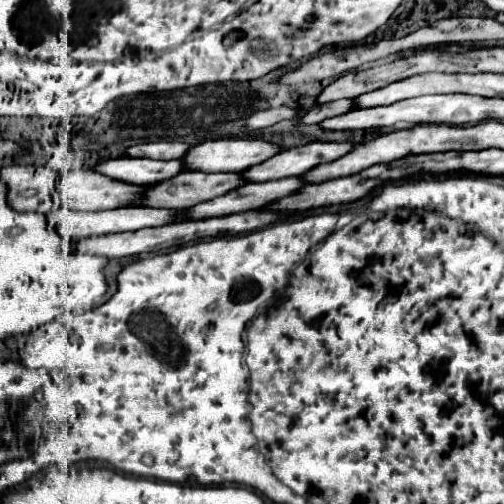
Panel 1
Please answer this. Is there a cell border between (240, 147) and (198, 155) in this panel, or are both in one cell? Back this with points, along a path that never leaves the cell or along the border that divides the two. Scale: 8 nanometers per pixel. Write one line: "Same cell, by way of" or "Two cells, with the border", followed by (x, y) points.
Same cell, by way of (217, 155)

